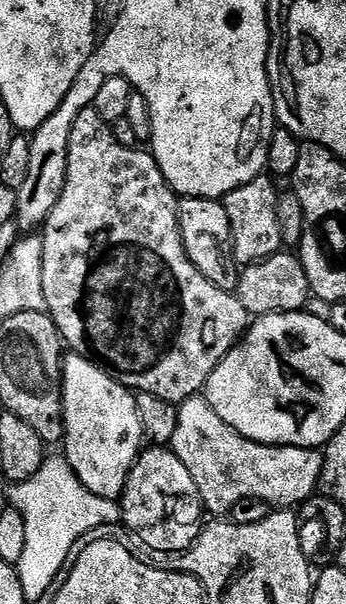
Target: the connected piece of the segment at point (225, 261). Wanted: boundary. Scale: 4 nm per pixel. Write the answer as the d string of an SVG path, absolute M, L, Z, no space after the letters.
M182 198L178 204L178 223L188 260L192 260L192 264L196 264L198 271L208 276L216 288L237 291L240 267L234 260L234 241L225 201L216 198Z

